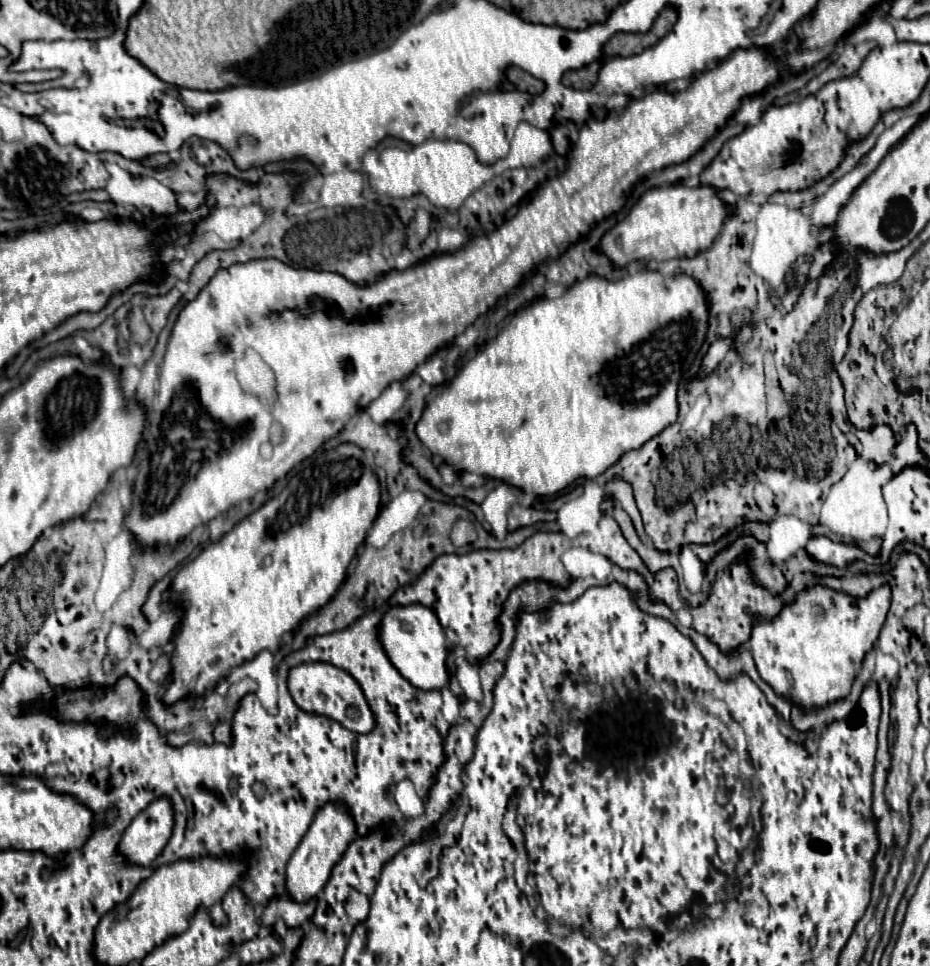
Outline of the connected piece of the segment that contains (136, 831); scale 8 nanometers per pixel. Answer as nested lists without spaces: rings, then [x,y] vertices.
[[[157,799],[129,823],[121,835],[117,851],[127,863],[147,867],[167,845],[171,831],[171,803],[167,803],[167,799]]]

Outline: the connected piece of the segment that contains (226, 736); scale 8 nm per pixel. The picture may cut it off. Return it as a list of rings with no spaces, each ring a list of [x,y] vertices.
[[[227,721],[223,723],[217,723],[215,725],[215,731],[213,731],[213,737],[217,743],[225,743],[225,745],[231,745],[233,743],[233,735],[231,735],[231,725]]]

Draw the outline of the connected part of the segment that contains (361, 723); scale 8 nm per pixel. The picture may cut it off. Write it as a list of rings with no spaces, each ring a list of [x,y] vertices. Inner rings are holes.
[[[303,663],[293,667],[289,671],[289,691],[303,711],[327,715],[355,733],[369,733],[375,727],[375,715],[365,699],[361,685],[347,671],[331,663]],[[351,709],[355,709],[357,715],[351,715]]]

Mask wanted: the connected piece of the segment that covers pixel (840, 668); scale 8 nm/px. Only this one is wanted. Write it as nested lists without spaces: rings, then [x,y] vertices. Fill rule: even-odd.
[[[881,585],[879,589],[873,589],[865,599],[855,599],[823,587],[813,587],[799,593],[795,603],[791,607],[785,607],[779,613],[779,619],[773,619],[771,623],[759,619],[759,623],[755,623],[753,627],[749,647],[761,679],[767,681],[777,695],[789,699],[793,705],[805,711],[813,711],[833,701],[845,699],[851,693],[851,685],[855,681],[857,671],[863,665],[863,657],[873,649],[879,637],[879,631],[889,611],[889,601],[891,601],[889,585]],[[817,607],[823,607],[825,613],[823,615],[815,613]]]

